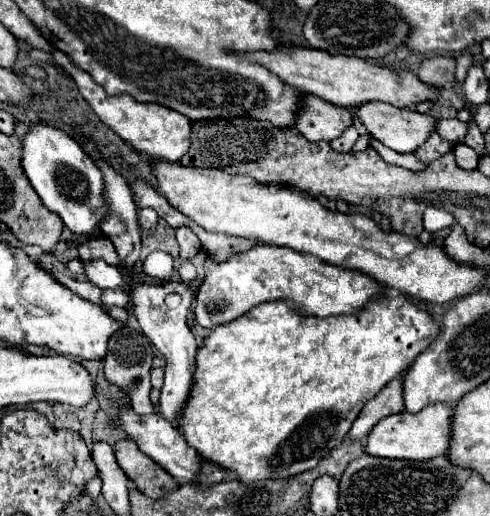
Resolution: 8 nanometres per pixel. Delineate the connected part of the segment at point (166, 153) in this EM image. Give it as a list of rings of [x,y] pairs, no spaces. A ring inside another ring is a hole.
[[[54,49],[52,57],[54,57],[54,61],[58,65],[62,65],[72,75],[72,79],[78,85],[82,97],[90,103],[94,113],[114,133],[118,133],[124,141],[128,141],[136,151],[146,153],[146,155],[150,155],[154,159],[168,159],[168,161],[180,161],[180,157],[188,151],[190,131],[192,131],[192,121],[188,117],[184,117],[182,113],[176,113],[176,111],[168,109],[168,107],[156,105],[156,103],[138,103],[130,95],[118,95],[118,97],[112,95],[110,97],[110,95],[106,95],[106,91],[100,85],[96,85],[92,81],[92,77],[88,73],[82,73],[82,69],[76,69],[64,53]]]

